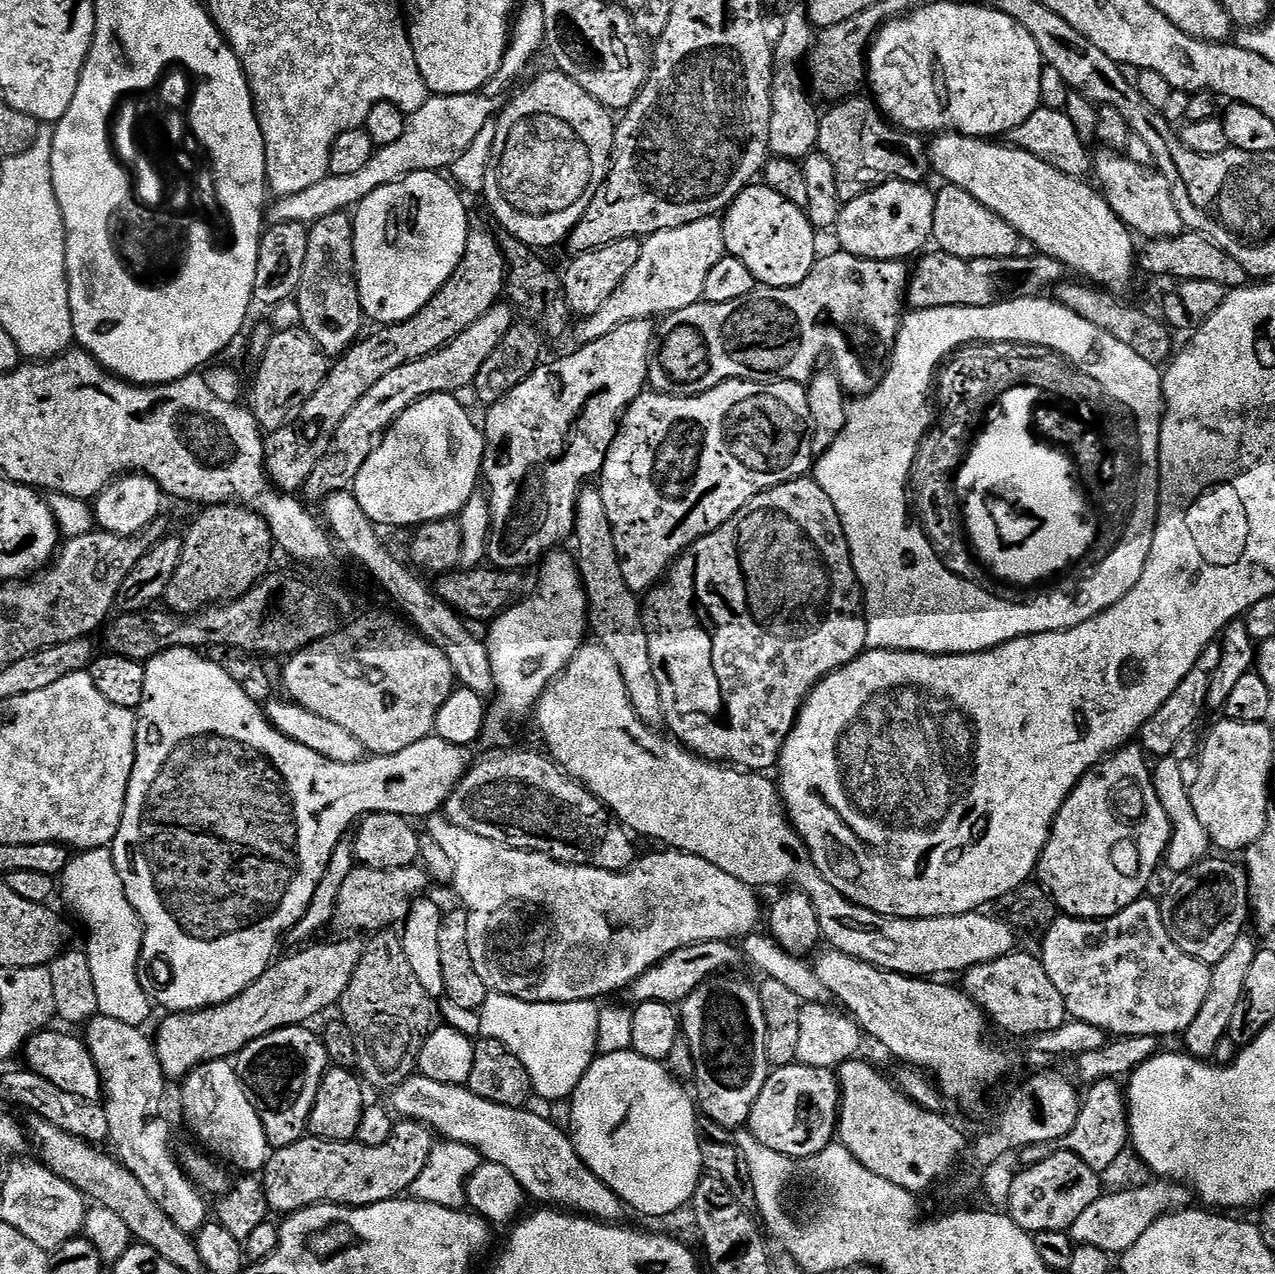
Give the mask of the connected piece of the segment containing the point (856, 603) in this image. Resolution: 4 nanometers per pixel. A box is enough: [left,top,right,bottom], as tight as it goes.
[642,478,868,774]

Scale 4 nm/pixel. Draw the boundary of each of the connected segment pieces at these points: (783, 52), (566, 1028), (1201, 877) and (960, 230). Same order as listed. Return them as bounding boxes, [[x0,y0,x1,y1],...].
[[768,3,822,161],[478,994,601,1101],[1159,858,1250,965],[932,184,1022,260]]

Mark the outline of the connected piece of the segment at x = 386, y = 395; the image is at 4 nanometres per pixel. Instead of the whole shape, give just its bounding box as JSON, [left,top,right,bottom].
[303,302,513,502]

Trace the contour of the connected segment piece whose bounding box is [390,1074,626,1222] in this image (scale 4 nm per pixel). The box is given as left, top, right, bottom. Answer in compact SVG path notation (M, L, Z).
M414 1074L391 1089L390 1096L390 1108L397 1117L425 1124L437 1137L474 1146L487 1163L506 1166L506 1170L518 1178L525 1193L531 1199L533 1196L541 1200L541 1205L590 1216L593 1220L620 1222L625 1219L624 1201L585 1166L572 1144L571 1135L565 1129L563 1132L555 1128L546 1117L528 1112L527 1107L498 1106L486 1102L486 1098L478 1098L478 1094L466 1086L434 1082L421 1074Z

